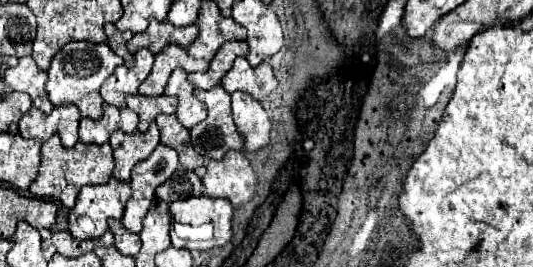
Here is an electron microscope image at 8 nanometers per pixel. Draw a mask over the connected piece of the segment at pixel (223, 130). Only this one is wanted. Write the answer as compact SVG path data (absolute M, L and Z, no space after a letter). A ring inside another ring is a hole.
M218 85L208 91L196 89L194 95L206 105L208 117L190 129L192 147L208 159L222 159L226 151L242 149L242 133L238 133L230 111L230 93Z

